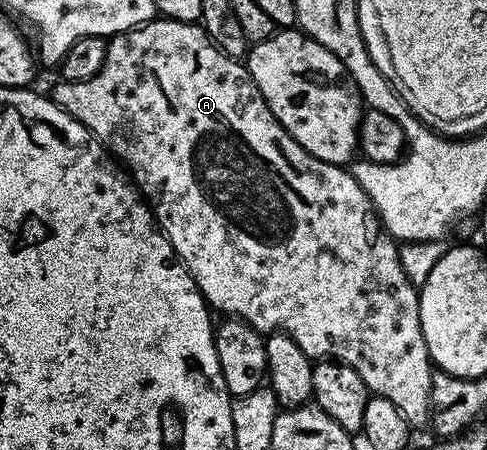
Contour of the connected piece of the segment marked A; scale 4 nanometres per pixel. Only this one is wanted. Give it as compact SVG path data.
M161 16L145 23L144 26L134 26L122 34L112 35L108 44L107 60L103 60L103 68L99 68L95 76L82 82L58 81L57 87L51 91L51 97L59 108L63 108L72 118L82 122L114 159L133 169L132 181L147 199L149 209L153 211L162 234L168 238L173 246L174 255L201 289L206 303L214 311L222 310L222 315L236 316L248 326L254 326L256 330L277 331L291 336L310 360L329 359L346 362L348 366L355 368L355 372L359 372L370 395L391 400L391 404L395 404L395 408L399 408L402 416L409 421L410 427L428 427L431 422L435 370L431 365L427 344L424 342L423 328L420 327L419 290L411 284L411 280L407 280L398 243L385 233L376 210L369 203L367 192L363 192L363 188L353 179L352 173L345 166L324 162L304 150L287 133L283 124L275 120L271 108L267 108L248 69L238 59L227 57L200 25L175 22L172 18Z

